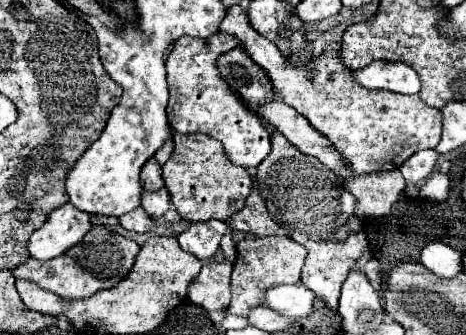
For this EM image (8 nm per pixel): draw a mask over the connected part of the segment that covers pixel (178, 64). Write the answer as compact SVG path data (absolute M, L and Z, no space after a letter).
M215 33L207 39L179 37L173 43L171 53L167 55L167 83L169 83L169 105L167 117L169 125L183 135L203 133L223 143L227 157L239 167L257 167L271 151L269 133L259 121L259 117L241 105L235 91L221 77L217 69L217 59L225 53L241 45L237 37L229 33Z

